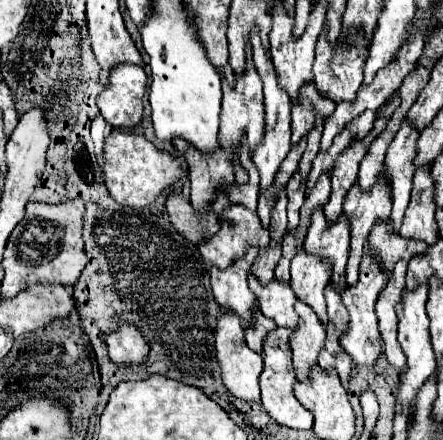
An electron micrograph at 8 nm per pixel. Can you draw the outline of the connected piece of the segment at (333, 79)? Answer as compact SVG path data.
M327 25L323 29L323 33L319 35L317 39L317 49L315 49L315 63L313 63L313 75L315 75L315 85L317 89L329 97L329 99L335 99L335 101L353 101L357 89L361 87L363 83L363 67L365 67L365 61L369 57L369 45L371 41L365 41L361 39L361 35L351 35L351 41L355 43L349 43L343 45L343 41L327 41Z

